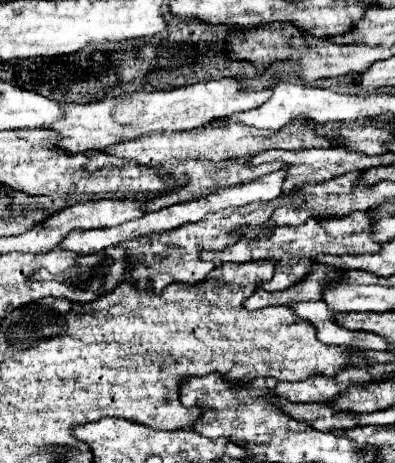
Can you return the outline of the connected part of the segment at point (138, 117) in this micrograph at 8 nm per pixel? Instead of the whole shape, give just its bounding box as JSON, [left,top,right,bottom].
[53,78,277,152]

